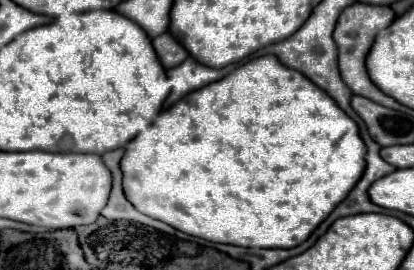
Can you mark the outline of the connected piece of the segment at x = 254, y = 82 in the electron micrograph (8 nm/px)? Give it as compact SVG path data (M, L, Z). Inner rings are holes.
M264 55L264 57L254 57L254 59L250 59L250 61L246 61L246 63L244 63L244 65L240 65L240 67L238 67L238 69L234 69L234 71L232 71L232 73L228 73L228 75L226 75L226 77L222 77L222 81L214 81L214 85L206 85L206 87L202 87L202 89L196 89L196 91L194 91L194 93L188 93L188 95L186 95L186 97L182 97L182 101L176 101L176 103L174 103L174 105L172 105L172 107L170 107L170 108L169 108L169 109L164 109L164 108L163 108L163 103L162 103L162 109L160 109L160 111L158 111L158 113L156 113L156 115L154 115L154 117L152 117L152 121L150 121L150 123L146 123L146 125L144 125L144 127L142 127L142 129L140 129L140 131L138 131L138 135L136 135L136 137L134 137L134 139L132 139L132 141L130 141L130 143L128 143L128 145L126 145L126 147L124 147L124 157L122 157L122 161L120 161L120 169L122 169L122 175L124 175L124 177L122 177L122 187L124 187L124 195L126 195L126 199L128 199L128 201L130 201L130 203L132 203L132 205L134 205L134 207L136 207L136 209L138 209L138 211L140 211L140 213L144 213L144 215L148 215L148 217L152 217L152 219L158 219L158 221L162 221L162 223L166 223L166 225L170 225L170 227L174 227L174 229L178 229L178 231L182 231L182 233L188 233L188 235L194 235L194 237L202 237L202 239L206 239L206 241L214 241L214 243L228 243L228 245L240 245L240 247L268 247L268 249L272 249L272 247L284 247L284 249L286 249L286 247L296 247L296 245L300 245L300 243L302 243L302 241L306 241L306 239L308 239L308 235L310 235L310 233L312 233L312 231L314 231L314 229L316 229L316 227L318 227L318 225L320 225L320 223L322 223L322 221L324 221L324 219L326 219L326 217L328 217L328 215L330 215L330 211L332 211L332 209L334 209L334 207L336 207L336 205L338 205L338 203L340 203L340 201L342 201L342 199L344 199L344 197L346 197L346 195L348 195L348 191L350 191L350 189L352 189L352 187L354 187L354 185L356 185L356 181L358 181L358 179L360 179L360 177L362 177L362 171L364 171L364 165L366 165L366 163L364 163L364 153L366 153L366 147L364 147L364 143L362 143L362 139L360 139L360 135L358 135L358 127L356 127L356 123L354 123L354 121L352 121L352 119L350 119L350 117L348 117L348 115L346 115L346 113L344 113L344 111L342 111L342 109L340 109L340 107L338 107L338 105L336 105L336 103L334 103L334 101L332 101L332 97L330 97L330 95L326 95L326 93L322 93L322 91L320 91L320 89L316 89L316 85L314 85L314 83L312 83L312 81L310 81L310 79L308 79L308 77L302 77L302 73L298 73L298 71L292 71L292 69L288 69L288 67L282 67L282 65L280 65L280 61L278 61L278 59L276 59L276 57L274 57L274 55Z

